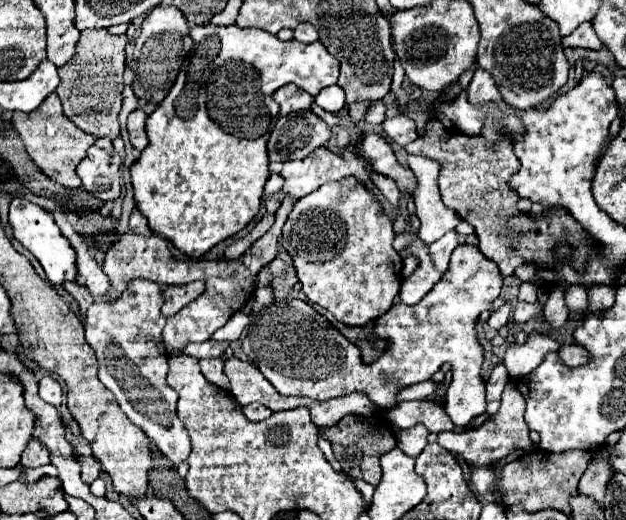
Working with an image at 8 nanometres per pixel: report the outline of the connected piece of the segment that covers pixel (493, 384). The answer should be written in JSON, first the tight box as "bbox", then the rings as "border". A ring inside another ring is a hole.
{"bbox":[486,363,508,415],"border":[[[500,363],[500,365],[496,365],[494,369],[492,369],[492,375],[490,375],[490,379],[488,379],[488,383],[486,383],[486,401],[488,401],[488,415],[492,415],[492,413],[496,413],[498,411],[498,407],[500,407],[500,395],[502,395],[502,389],[504,389],[504,385],[508,383],[508,371],[506,371],[506,367]]]}

